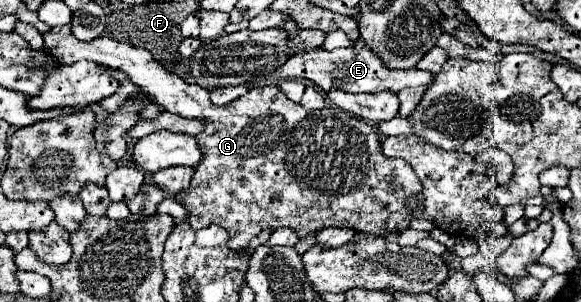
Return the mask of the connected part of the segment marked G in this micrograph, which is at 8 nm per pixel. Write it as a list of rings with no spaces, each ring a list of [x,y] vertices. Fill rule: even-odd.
[[[69,25],[51,27],[45,35],[45,49],[65,65],[77,63],[81,59],[97,61],[99,65],[107,65],[125,73],[137,87],[155,97],[155,103],[169,113],[201,119],[209,129],[199,133],[199,147],[203,151],[201,163],[194,167],[189,189],[175,195],[175,201],[181,203],[189,217],[189,225],[193,229],[203,229],[211,223],[223,227],[231,239],[229,247],[233,251],[245,249],[249,241],[267,227],[293,227],[299,237],[305,233],[313,233],[325,227],[349,227],[355,231],[371,233],[377,237],[385,237],[387,233],[401,233],[409,227],[413,219],[413,211],[407,207],[409,197],[421,195],[421,181],[413,173],[411,165],[403,159],[383,157],[379,149],[379,135],[367,123],[359,123],[361,119],[349,115],[347,111],[325,107],[321,111],[307,111],[301,103],[293,103],[285,97],[279,85],[253,87],[247,95],[237,101],[217,107],[209,101],[209,91],[199,89],[199,85],[187,85],[175,73],[169,73],[149,51],[141,47],[133,47],[127,43],[113,41],[109,37],[97,37],[93,41],[79,41]]]

